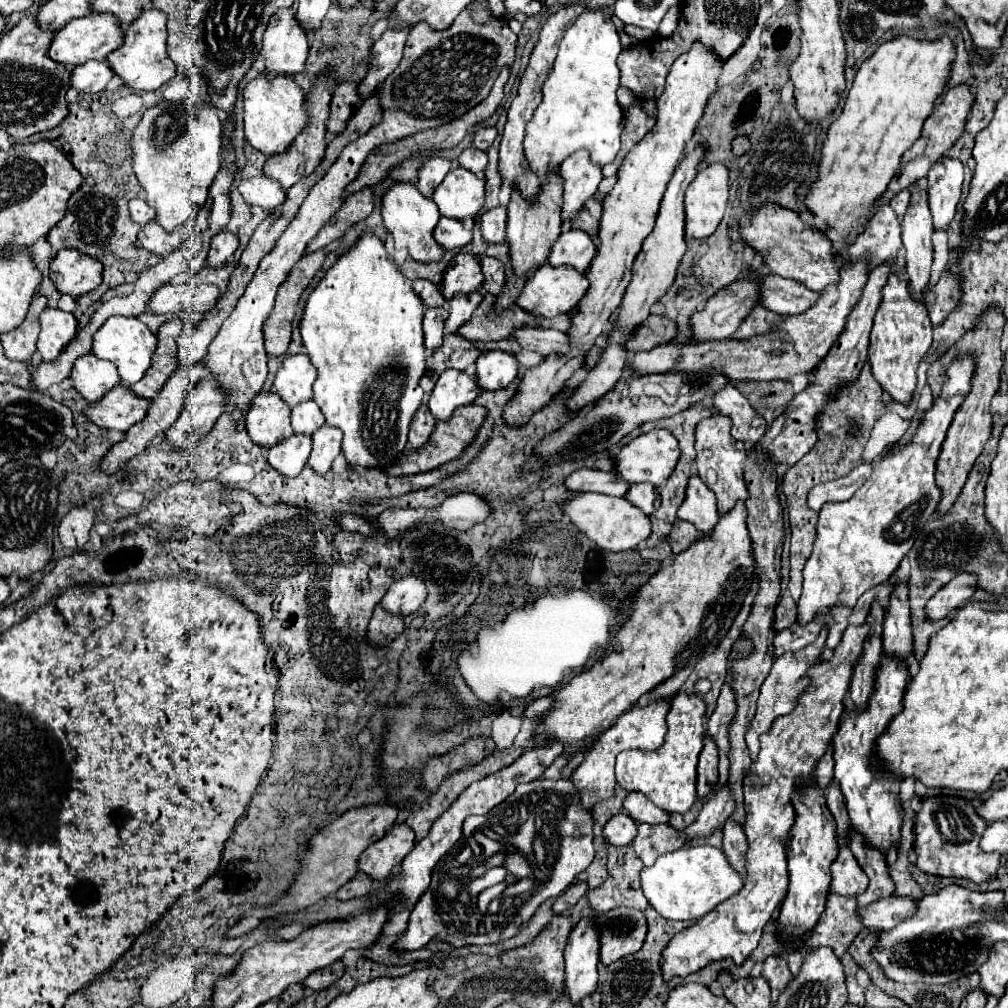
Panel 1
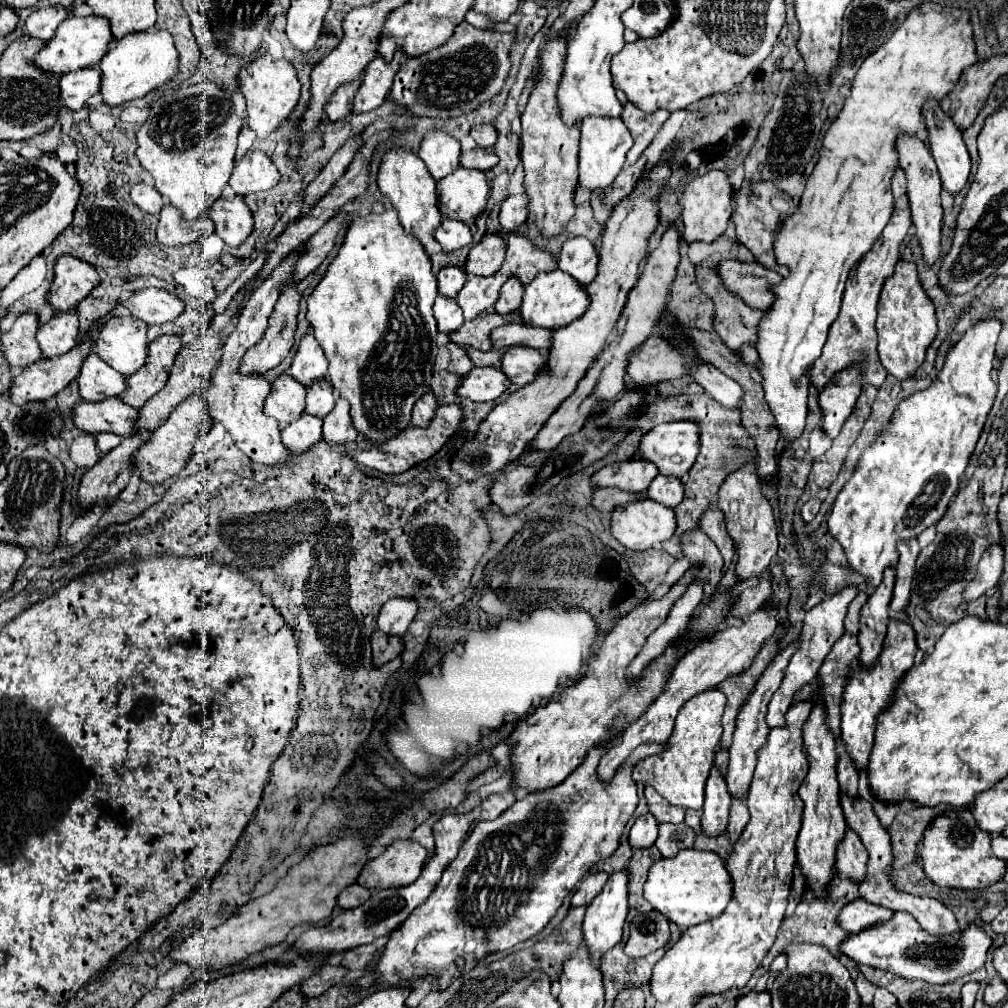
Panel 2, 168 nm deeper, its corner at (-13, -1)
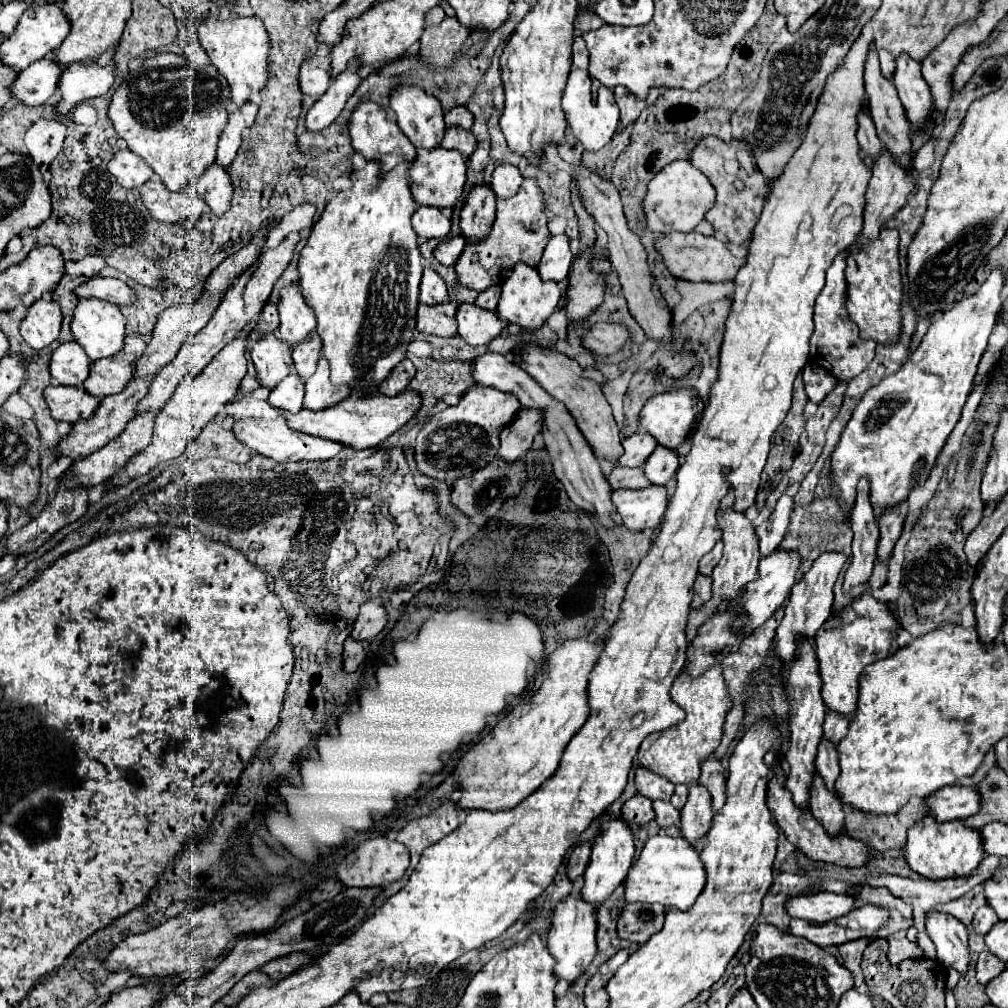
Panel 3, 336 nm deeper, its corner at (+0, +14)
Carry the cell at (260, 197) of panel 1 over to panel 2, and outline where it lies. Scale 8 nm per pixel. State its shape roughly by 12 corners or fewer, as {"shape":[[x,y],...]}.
{"shape":[[249,150],[233,168],[235,194],[273,188],[279,170],[263,150]]}

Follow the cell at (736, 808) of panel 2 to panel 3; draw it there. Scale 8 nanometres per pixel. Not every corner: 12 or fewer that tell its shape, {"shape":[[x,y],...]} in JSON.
{"shape":[[710,755],[702,761],[698,783],[708,787],[718,813],[726,801],[722,761]]}

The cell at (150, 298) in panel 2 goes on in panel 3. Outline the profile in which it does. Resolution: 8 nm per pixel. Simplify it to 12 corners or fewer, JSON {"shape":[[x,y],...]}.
{"shape":[[94,277],[82,283],[78,297],[132,305],[136,291],[122,279]]}

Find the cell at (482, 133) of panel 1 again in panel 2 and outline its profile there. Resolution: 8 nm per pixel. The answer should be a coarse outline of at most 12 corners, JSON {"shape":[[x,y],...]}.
{"shape":[[477,124],[469,134],[477,142],[491,150],[497,132],[491,124]]}

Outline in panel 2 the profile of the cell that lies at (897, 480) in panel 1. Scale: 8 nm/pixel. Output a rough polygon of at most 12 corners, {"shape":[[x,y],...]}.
{"shape":[[999,318],[897,404],[829,532],[873,586],[939,522],[997,384]]}

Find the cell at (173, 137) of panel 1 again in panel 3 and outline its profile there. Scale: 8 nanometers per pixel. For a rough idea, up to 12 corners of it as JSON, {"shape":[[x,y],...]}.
{"shape":[[146,57],[108,117],[182,193],[216,159],[230,87],[212,65]]}

